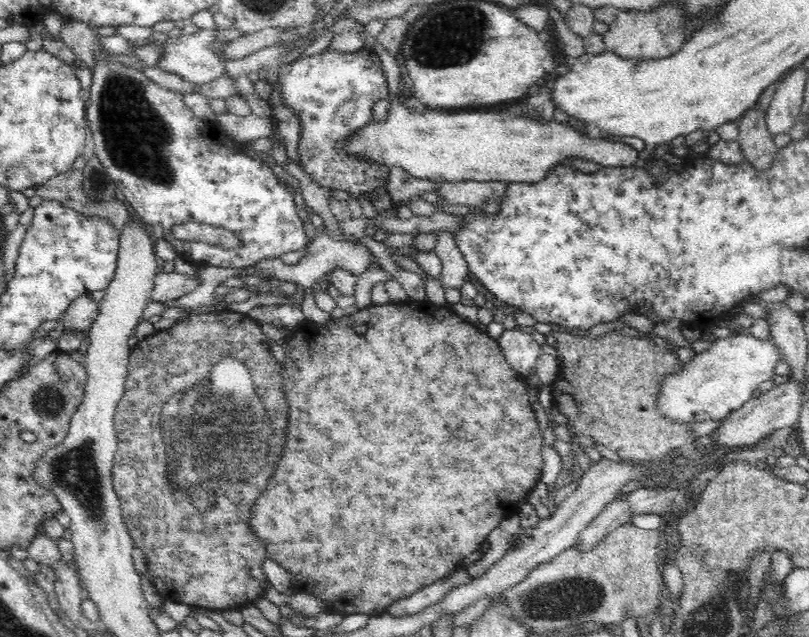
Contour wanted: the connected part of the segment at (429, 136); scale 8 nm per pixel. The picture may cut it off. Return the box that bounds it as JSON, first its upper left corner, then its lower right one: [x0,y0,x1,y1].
[343,40,644,183]

